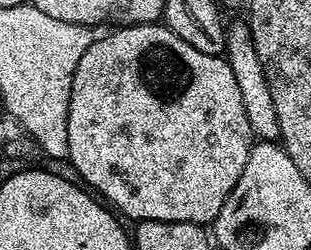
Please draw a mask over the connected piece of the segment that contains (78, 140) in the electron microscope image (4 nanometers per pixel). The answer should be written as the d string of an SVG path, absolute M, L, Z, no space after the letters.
M162 22L129 24L115 27L113 30L115 32L110 32L107 36L99 35L95 38L92 46L84 50L84 58L80 58L74 71L68 102L68 164L78 171L77 179L87 189L97 193L107 205L117 209L127 221L128 219L131 222L155 220L156 222L192 222L203 226L213 225L220 214L220 206L224 206L228 194L232 194L236 182L240 182L240 174L244 174L244 166L248 162L252 147L248 114L244 114L244 101L240 99L240 86L236 86L232 66L228 66L225 55L203 54L193 46L188 46L184 38L176 38L176 34L172 34L172 30Z

